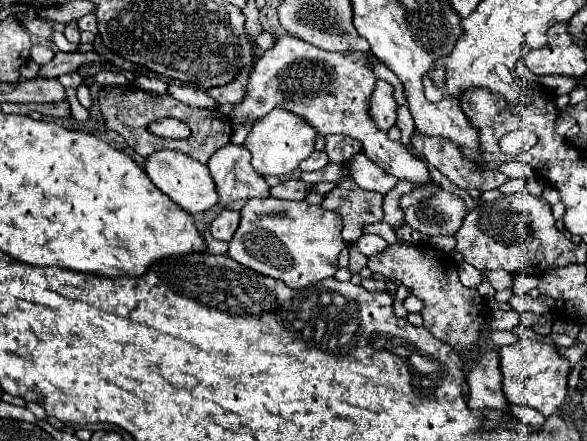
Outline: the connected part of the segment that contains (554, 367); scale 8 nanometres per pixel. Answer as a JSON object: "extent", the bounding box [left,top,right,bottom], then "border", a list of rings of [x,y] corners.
{"extent":[500,340,570,418],"border":[[[518,340],[516,344],[502,346],[500,350],[500,370],[502,370],[502,390],[508,402],[530,406],[538,412],[544,414],[544,418],[552,416],[554,412],[560,410],[568,388],[568,374],[570,374],[570,364],[566,358],[558,354],[558,350],[550,344],[534,342],[534,340]]]}

